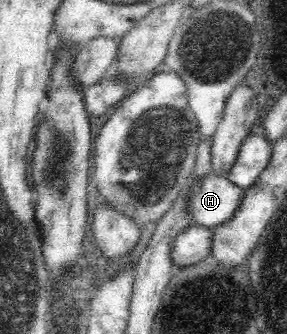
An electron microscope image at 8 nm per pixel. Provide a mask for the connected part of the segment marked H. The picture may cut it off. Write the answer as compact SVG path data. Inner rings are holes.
M212 169L204 177L188 177L180 193L184 194L188 218L192 218L192 222L197 225L210 228L232 217L244 188Z

